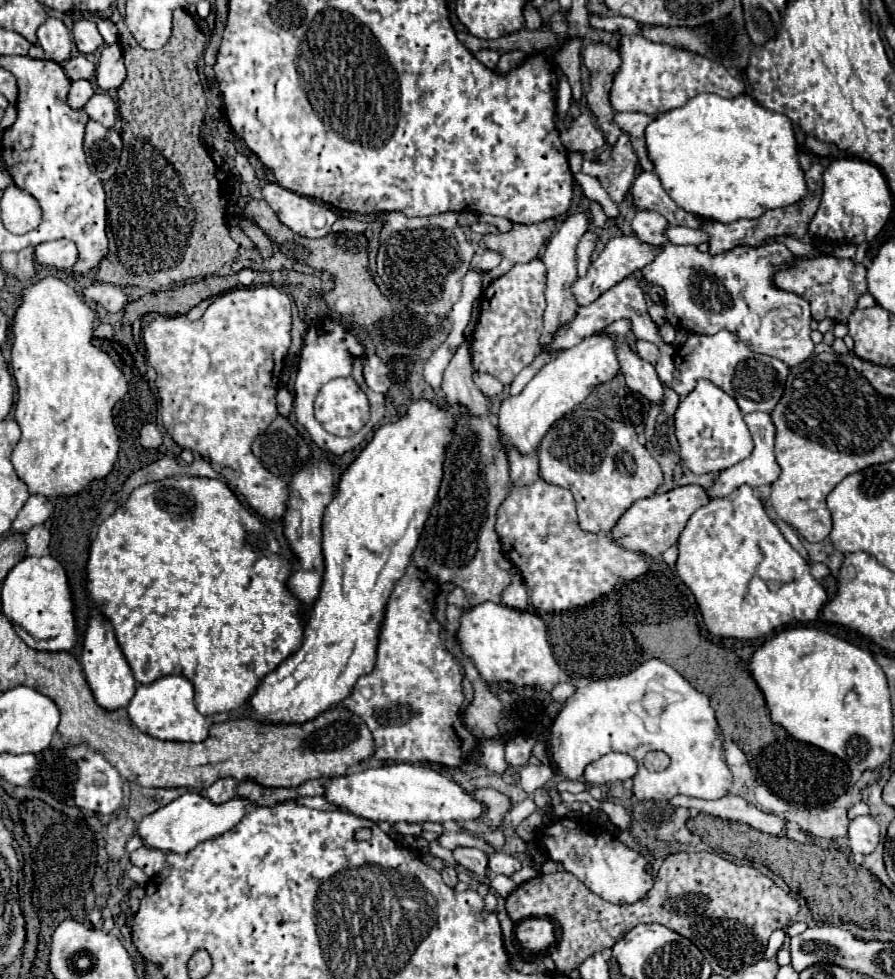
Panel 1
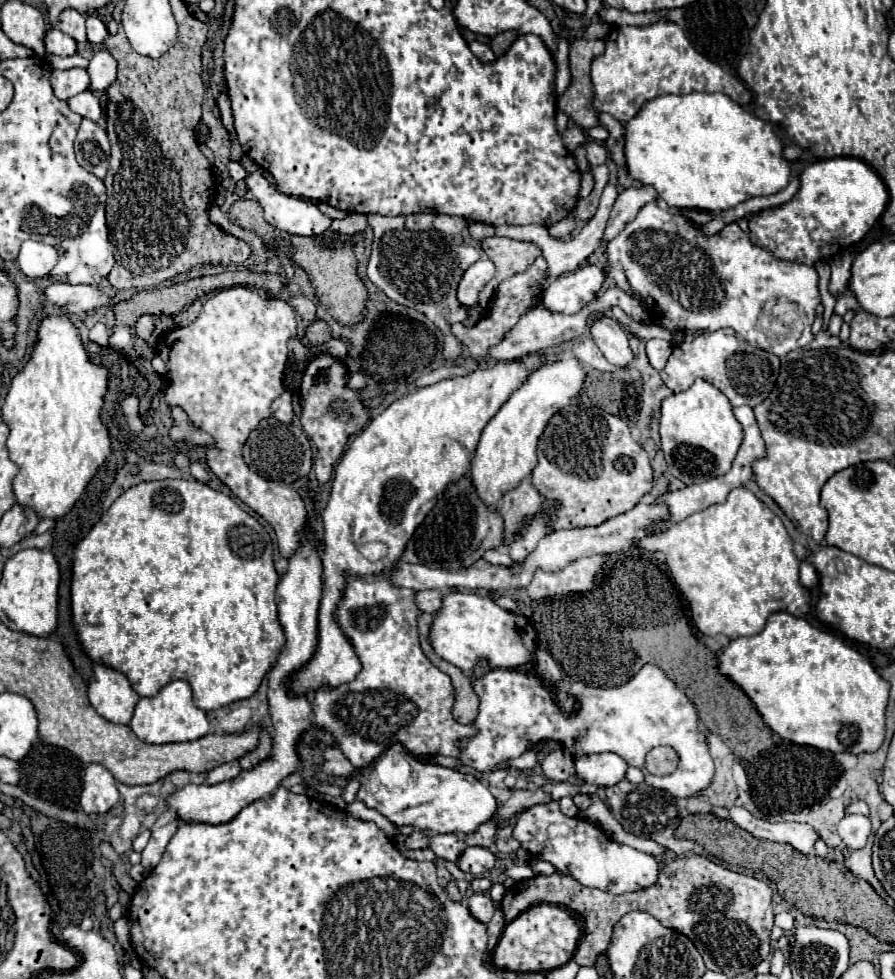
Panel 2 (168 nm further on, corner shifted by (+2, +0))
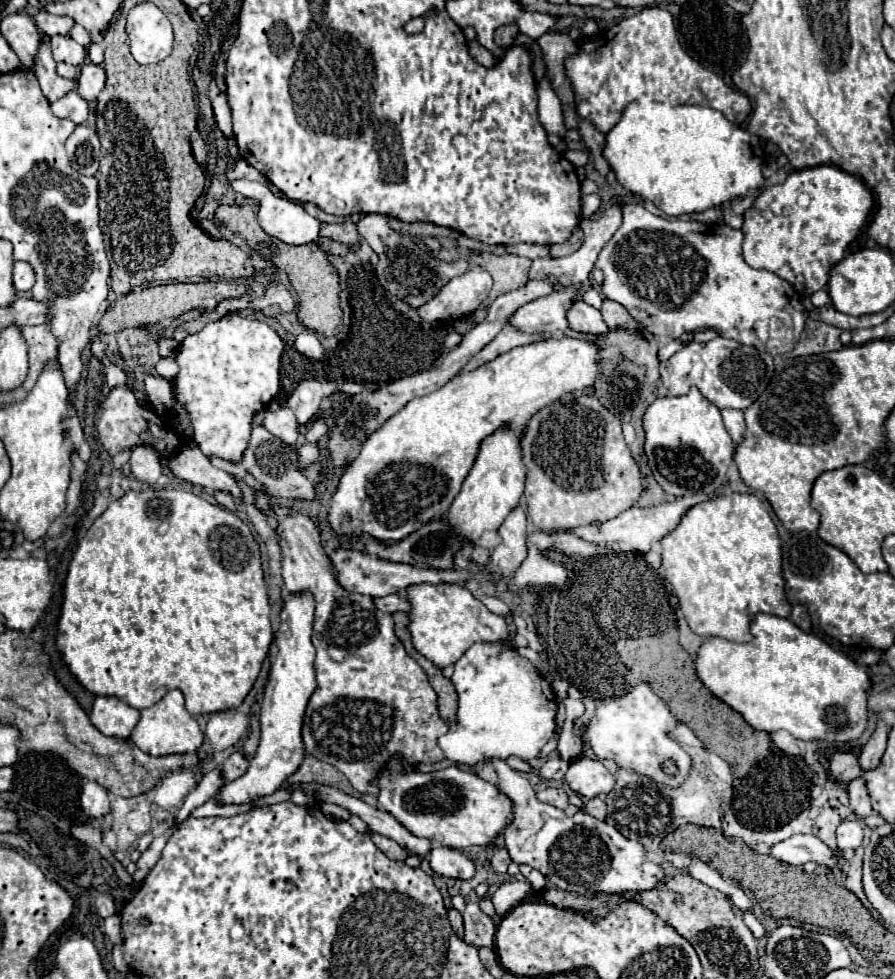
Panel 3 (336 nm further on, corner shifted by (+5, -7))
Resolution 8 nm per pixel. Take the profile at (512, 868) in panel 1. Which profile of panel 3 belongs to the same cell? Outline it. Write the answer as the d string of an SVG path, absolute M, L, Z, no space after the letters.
M438 846L430 852L430 866L436 874L446 876L446 878L474 878L476 874L476 864L472 858L456 848L448 846Z

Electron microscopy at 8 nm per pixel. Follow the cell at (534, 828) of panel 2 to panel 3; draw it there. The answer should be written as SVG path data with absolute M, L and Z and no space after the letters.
M492 760L492 764L496 768L502 792L514 802L514 820L504 830L504 840L512 862L528 864L540 870L556 888L582 896L594 892L632 894L654 890L664 878L662 866L652 864L636 840L624 838L614 826L582 812L568 818L560 808L538 802L530 782L514 772L504 760Z

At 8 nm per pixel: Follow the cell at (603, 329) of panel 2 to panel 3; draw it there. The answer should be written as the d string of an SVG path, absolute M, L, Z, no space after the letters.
M582 300L574 302L572 308L568 310L568 322L570 322L570 328L576 332L596 334L596 336L608 334L608 326L602 320L602 314Z

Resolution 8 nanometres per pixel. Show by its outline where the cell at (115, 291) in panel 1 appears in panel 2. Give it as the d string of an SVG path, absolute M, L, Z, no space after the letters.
M53 283L43 289L43 295L47 303L65 309L69 315L81 315L109 303L109 297L103 295L101 289L87 287L87 285Z

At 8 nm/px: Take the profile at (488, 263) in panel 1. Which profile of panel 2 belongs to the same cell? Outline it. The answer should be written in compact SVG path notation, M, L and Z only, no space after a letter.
M483 257L477 263L473 263L459 281L459 287L457 287L459 303L465 307L475 305L479 291L493 279L493 275L495 275L495 265L491 263L491 259Z

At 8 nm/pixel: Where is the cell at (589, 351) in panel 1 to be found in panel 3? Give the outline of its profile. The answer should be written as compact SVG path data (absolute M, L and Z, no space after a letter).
M504 424L498 428L492 436L484 438L480 444L480 452L476 456L476 462L466 476L462 490L454 498L448 520L456 528L456 532L462 538L468 538L470 544L474 544L484 530L496 530L504 518L510 514L512 508L518 506L520 496L524 494L524 482L528 468L524 466L522 454L520 454L520 438L524 436L524 426L512 426Z

